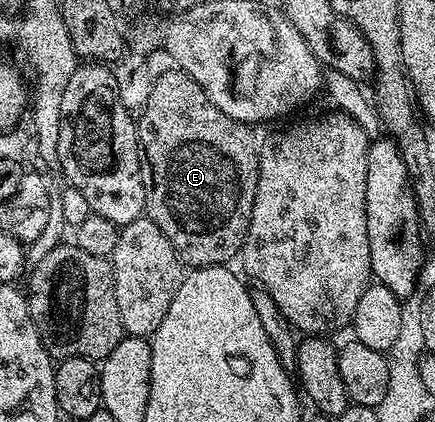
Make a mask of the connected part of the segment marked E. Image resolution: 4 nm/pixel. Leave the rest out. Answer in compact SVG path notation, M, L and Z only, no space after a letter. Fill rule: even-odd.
M178 70L170 71L161 73L157 78L156 76L154 77L148 101L145 102L142 111L137 116L143 189L145 190L145 202L143 203L145 216L146 219L152 220L157 225L161 230L161 234L165 234L165 238L169 238L169 242L175 247L175 252L179 255L180 264L191 270L223 266L231 262L227 260L233 259L234 256L236 259L243 251L243 243L247 237L249 222L253 214L253 202L257 194L260 145L255 144L255 136L251 133L254 131L248 125L239 120L229 118L229 114L223 113L222 110L217 110L217 106L213 106L213 102L209 102L209 94L205 94L205 90L201 90L201 86L197 86L197 82L192 76L186 76L184 72Z

